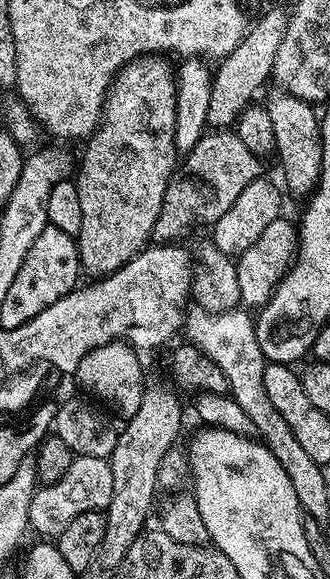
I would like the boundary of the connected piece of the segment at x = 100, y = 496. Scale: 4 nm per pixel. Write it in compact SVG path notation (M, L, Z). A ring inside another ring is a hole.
M100 457L74 458L72 465L68 465L68 473L60 477L60 481L39 486L30 502L29 526L39 531L42 537L57 537L75 517L89 511L105 512L112 501L112 469L109 462Z

